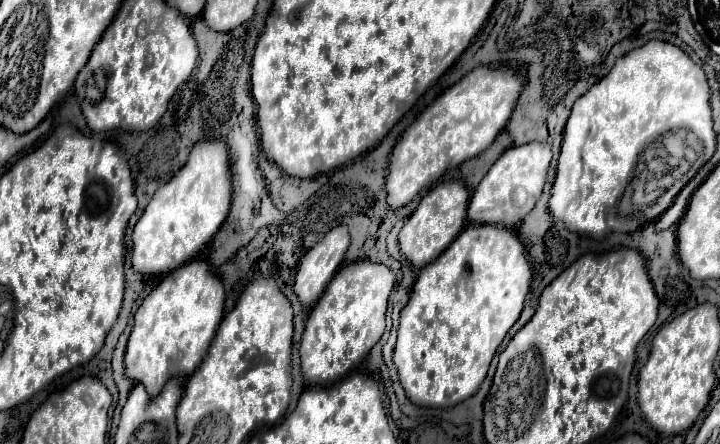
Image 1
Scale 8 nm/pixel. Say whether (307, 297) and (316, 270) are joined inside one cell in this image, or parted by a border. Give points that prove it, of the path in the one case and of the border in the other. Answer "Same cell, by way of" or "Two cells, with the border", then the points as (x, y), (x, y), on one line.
Same cell, by way of (311, 296)

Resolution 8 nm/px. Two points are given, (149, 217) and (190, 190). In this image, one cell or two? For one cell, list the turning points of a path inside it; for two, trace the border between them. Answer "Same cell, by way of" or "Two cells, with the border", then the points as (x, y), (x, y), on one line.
Same cell, by way of (193, 199)

